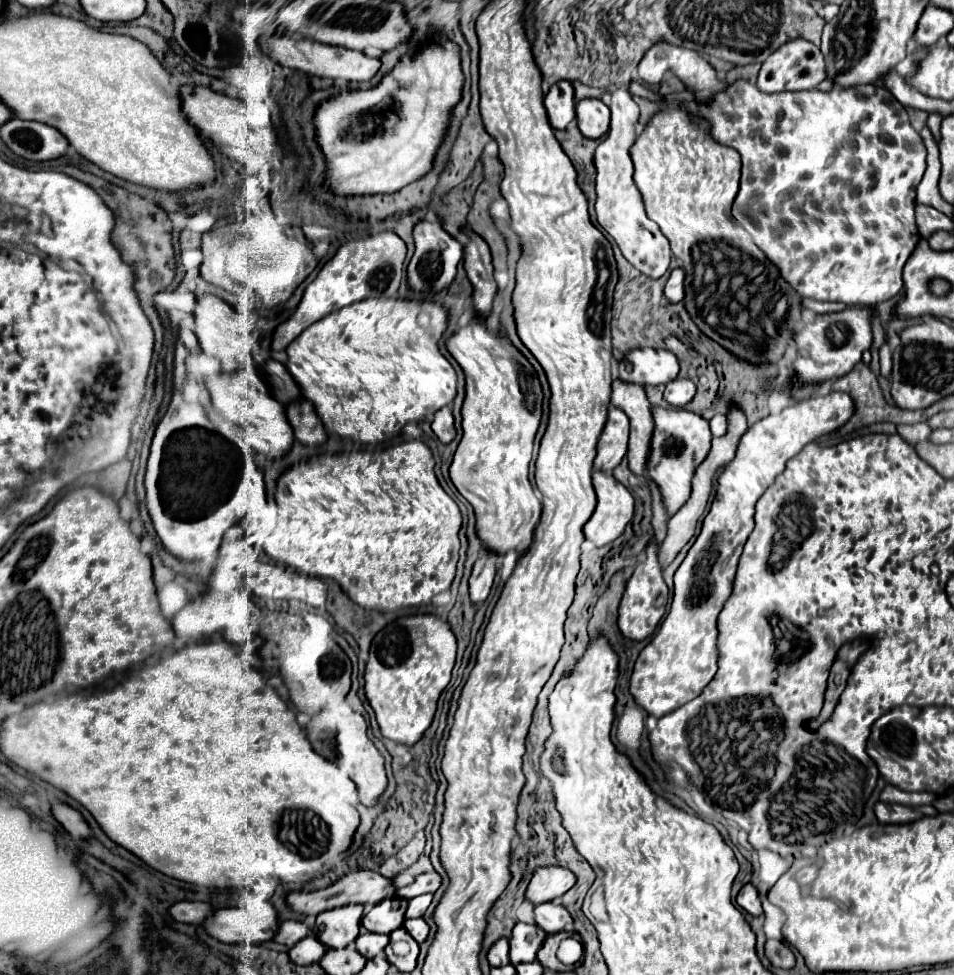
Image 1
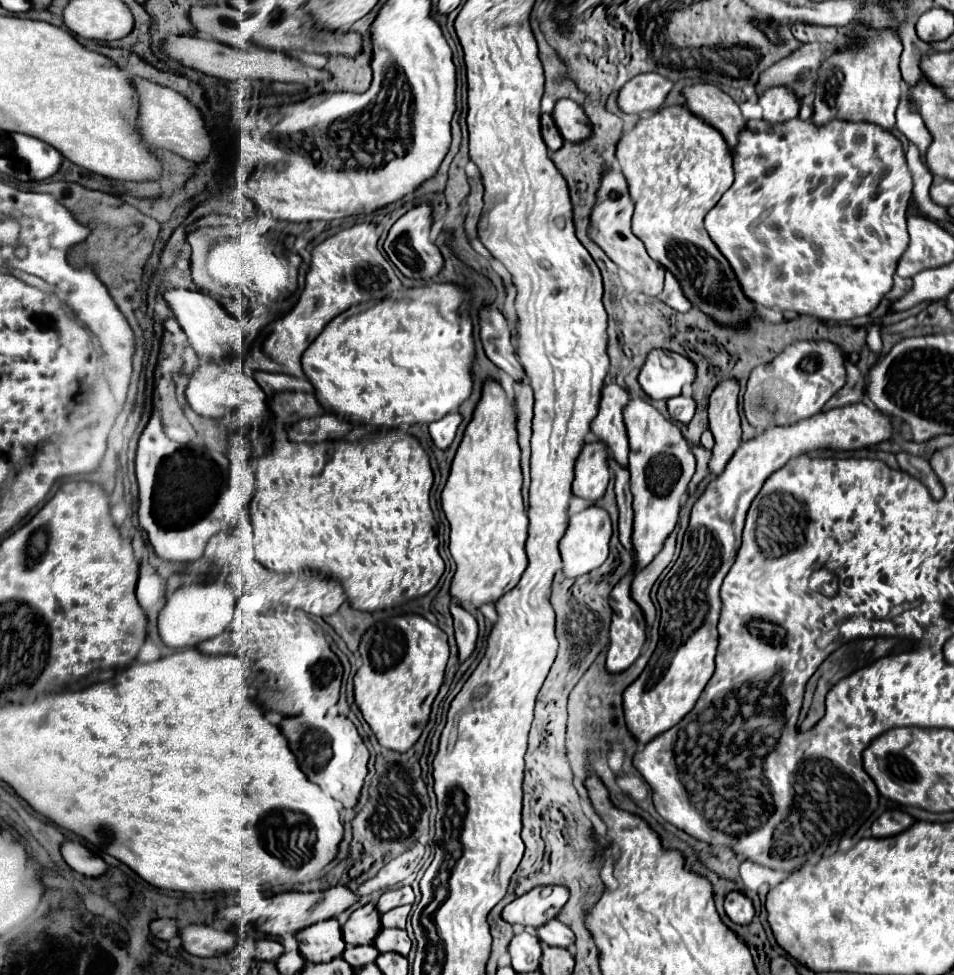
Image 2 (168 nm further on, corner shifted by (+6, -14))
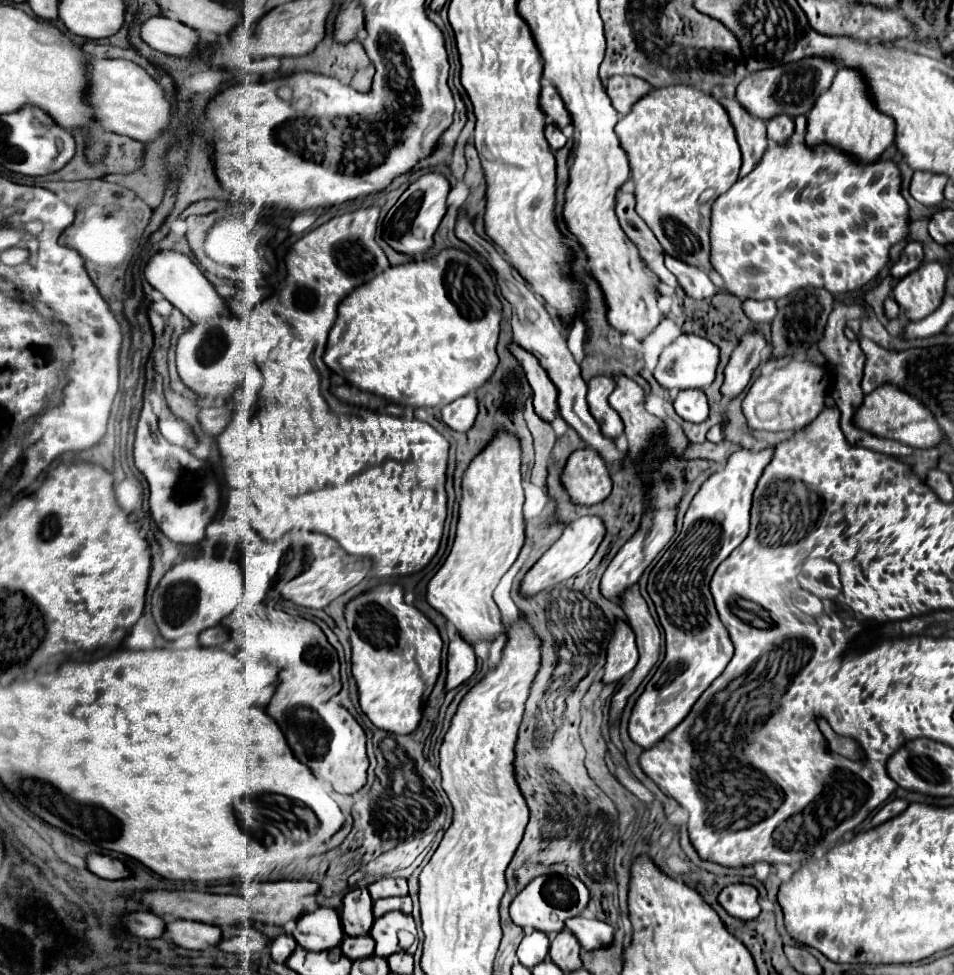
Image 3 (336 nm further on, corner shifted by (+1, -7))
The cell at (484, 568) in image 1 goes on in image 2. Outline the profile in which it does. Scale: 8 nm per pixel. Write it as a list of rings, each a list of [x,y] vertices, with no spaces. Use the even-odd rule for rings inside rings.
[[[451,604],[449,608],[453,616],[453,628],[455,628],[455,642],[459,648],[459,662],[465,662],[473,650],[475,650],[475,640],[477,640],[477,622],[471,612],[461,610],[457,604]]]

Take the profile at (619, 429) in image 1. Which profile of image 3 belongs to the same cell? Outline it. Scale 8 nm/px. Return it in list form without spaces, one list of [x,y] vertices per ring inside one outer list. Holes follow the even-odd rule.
[[[592,447],[576,449],[564,467],[562,483],[570,499],[578,505],[594,505],[608,497],[612,483],[608,467],[600,453]]]

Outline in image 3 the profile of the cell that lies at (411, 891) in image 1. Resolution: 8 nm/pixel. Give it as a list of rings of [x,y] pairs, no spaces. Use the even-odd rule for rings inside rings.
[[[384,877],[368,887],[372,899],[384,899],[384,897],[398,897],[398,895],[408,895],[408,885],[406,879],[390,879]]]

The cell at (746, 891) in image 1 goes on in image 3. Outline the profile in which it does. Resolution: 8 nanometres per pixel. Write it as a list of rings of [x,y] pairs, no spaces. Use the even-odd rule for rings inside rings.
[[[734,883],[722,889],[720,897],[718,897],[720,905],[738,919],[756,919],[760,913],[760,905],[758,905],[758,891],[752,885],[744,885],[744,883]]]

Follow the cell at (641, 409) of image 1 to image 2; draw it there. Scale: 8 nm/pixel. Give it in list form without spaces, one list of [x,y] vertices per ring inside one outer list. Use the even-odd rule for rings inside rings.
[[[607,384],[601,390],[599,412],[591,420],[591,434],[603,442],[609,454],[621,464],[627,466],[627,430],[623,428],[623,404],[627,404],[627,392],[617,384]]]

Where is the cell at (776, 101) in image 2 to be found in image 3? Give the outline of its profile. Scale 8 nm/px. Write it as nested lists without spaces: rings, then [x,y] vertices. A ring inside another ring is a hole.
[[[772,117],[768,121],[768,139],[772,141],[786,141],[794,133],[794,119],[792,117]]]

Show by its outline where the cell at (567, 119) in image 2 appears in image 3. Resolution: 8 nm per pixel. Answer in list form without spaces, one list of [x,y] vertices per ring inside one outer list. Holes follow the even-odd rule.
[[[554,85],[542,87],[540,93],[540,107],[546,113],[548,119],[552,119],[558,127],[568,127],[572,125],[572,115],[564,109],[564,101],[560,101],[560,93],[556,93]]]

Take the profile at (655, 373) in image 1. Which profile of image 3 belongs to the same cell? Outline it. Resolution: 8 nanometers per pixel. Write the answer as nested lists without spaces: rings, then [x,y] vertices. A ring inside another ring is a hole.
[[[680,335],[660,355],[654,379],[666,389],[704,389],[714,381],[718,367],[718,347],[698,335]]]

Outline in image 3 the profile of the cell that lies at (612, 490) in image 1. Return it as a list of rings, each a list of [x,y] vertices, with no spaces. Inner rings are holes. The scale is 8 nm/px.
[[[584,515],[584,517],[568,523],[562,537],[542,555],[542,559],[524,577],[522,593],[524,595],[534,595],[534,593],[538,593],[542,589],[556,587],[564,579],[570,579],[574,573],[582,571],[592,561],[592,557],[596,555],[600,543],[604,541],[604,535],[606,535],[606,525],[596,515]]]

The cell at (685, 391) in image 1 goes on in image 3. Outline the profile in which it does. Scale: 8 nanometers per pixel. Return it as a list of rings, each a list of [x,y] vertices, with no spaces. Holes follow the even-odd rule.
[[[684,389],[674,401],[676,413],[690,423],[702,423],[708,417],[708,401],[702,389]]]

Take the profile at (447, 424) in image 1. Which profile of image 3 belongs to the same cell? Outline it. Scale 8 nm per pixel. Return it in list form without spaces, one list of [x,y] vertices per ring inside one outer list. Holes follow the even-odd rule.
[[[470,393],[468,397],[460,397],[452,405],[446,405],[442,409],[442,421],[450,429],[454,429],[458,433],[466,433],[472,427],[476,413],[478,413],[476,397],[474,397],[474,393]]]

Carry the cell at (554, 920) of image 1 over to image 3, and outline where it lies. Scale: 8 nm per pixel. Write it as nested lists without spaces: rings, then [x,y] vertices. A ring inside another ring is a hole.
[[[572,917],[572,921],[566,921],[564,927],[572,931],[572,935],[586,949],[596,949],[600,945],[606,945],[612,939],[612,927],[602,921],[594,921],[586,917]]]

